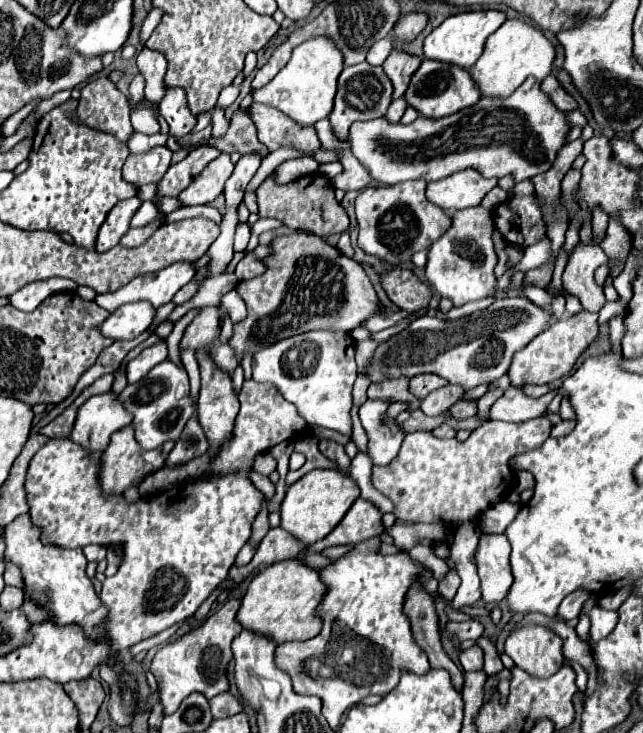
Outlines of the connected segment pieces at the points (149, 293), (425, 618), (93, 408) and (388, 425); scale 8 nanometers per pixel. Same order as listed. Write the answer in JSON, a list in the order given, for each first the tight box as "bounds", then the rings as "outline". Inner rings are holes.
[{"bounds":[94,262,196,312],"outline":[[[174,262],[156,274],[134,278],[116,292],[98,294],[94,302],[108,312],[114,312],[118,306],[136,300],[148,300],[152,302],[152,306],[160,308],[162,304],[170,302],[174,294],[194,278],[194,274],[196,270],[192,262]]]},{"bounds":[406,588,462,690],"outline":[[[412,588],[408,594],[406,602],[406,614],[412,620],[412,632],[416,636],[416,642],[426,648],[428,660],[432,668],[444,668],[450,672],[452,682],[456,690],[462,690],[462,672],[460,668],[448,658],[440,644],[440,626],[438,626],[438,616],[434,610],[434,602],[426,590]]]},{"bounds":[70,390,132,452],"outline":[[[108,390],[100,396],[90,398],[78,412],[70,440],[84,446],[90,452],[106,450],[110,436],[132,424],[132,414],[124,408],[116,392]]]},{"bounds":[358,400,404,466],"outline":[[[368,400],[358,412],[360,422],[368,434],[368,454],[376,466],[390,464],[396,458],[404,440],[404,432],[398,428],[394,420],[384,422],[388,406],[390,404],[386,402]]]}]

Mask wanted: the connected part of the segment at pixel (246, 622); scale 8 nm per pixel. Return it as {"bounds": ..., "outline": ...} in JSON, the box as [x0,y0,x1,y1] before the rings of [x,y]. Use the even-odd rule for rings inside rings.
{"bounds":[238,558,328,642],"outline":[[[286,558],[266,566],[258,572],[248,586],[242,606],[238,610],[238,622],[244,628],[270,636],[274,642],[286,640],[310,640],[320,634],[322,618],[318,616],[318,606],[326,594],[328,586],[320,580],[320,572],[302,564],[300,558]]]}

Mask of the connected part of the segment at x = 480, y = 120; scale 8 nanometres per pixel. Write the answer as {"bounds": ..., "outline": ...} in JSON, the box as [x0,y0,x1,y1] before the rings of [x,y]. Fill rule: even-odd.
{"bounds":[350,78,570,184],"outline":[[[526,78],[524,84],[506,98],[484,96],[480,98],[478,104],[464,108],[456,114],[444,116],[440,120],[418,116],[408,126],[390,124],[386,118],[376,118],[372,122],[358,122],[356,126],[352,126],[350,148],[352,148],[352,154],[364,166],[368,166],[372,178],[380,184],[398,184],[404,180],[432,182],[468,168],[478,170],[484,178],[502,178],[510,174],[516,182],[522,182],[526,178],[532,178],[552,168],[558,150],[566,144],[568,132],[570,132],[570,122],[566,114],[554,106],[554,102],[546,92],[542,92],[540,80]]]}

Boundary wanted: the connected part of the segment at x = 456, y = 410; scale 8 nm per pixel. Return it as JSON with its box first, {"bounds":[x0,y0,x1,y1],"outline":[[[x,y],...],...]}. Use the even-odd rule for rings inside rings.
{"bounds":[450,400,476,420],"outline":[[[460,400],[456,406],[450,408],[454,420],[466,420],[476,414],[476,400]]]}

